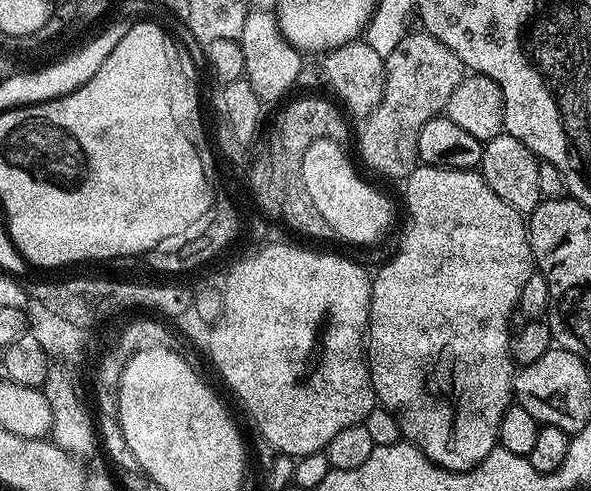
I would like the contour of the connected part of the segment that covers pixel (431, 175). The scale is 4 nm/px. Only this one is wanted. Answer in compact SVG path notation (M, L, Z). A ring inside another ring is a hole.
M418 165L403 187L404 199L408 202L408 228L404 231L400 252L372 279L372 300L366 332L368 372L372 375L372 388L376 391L379 406L396 416L400 434L407 442L413 443L431 463L436 463L447 471L468 471L477 467L491 451L497 450L498 425L502 425L502 413L506 413L514 399L510 324L517 310L518 297L522 297L522 285L526 285L526 281L534 273L526 219L513 207L506 205L506 201L502 201L502 197L498 197L498 193L494 193L494 189L490 189L490 185L486 185L484 178L476 171L451 171L445 167Z

